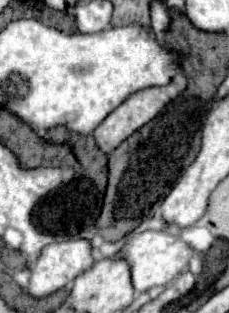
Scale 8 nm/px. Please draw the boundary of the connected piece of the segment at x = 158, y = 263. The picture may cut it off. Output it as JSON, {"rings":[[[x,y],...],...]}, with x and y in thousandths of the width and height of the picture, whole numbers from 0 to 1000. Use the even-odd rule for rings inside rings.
{"rings":[[[638,735],[620,748],[576,748],[559,754],[550,786],[515,805],[524,824],[541,824],[550,837],[568,837],[568,888],[576,888],[576,914],[594,933],[638,933],[672,914],[725,914],[742,907],[786,869],[812,863],[830,824],[856,805],[803,780],[803,767],[760,748],[760,741],[681,741],[681,735]]]}

